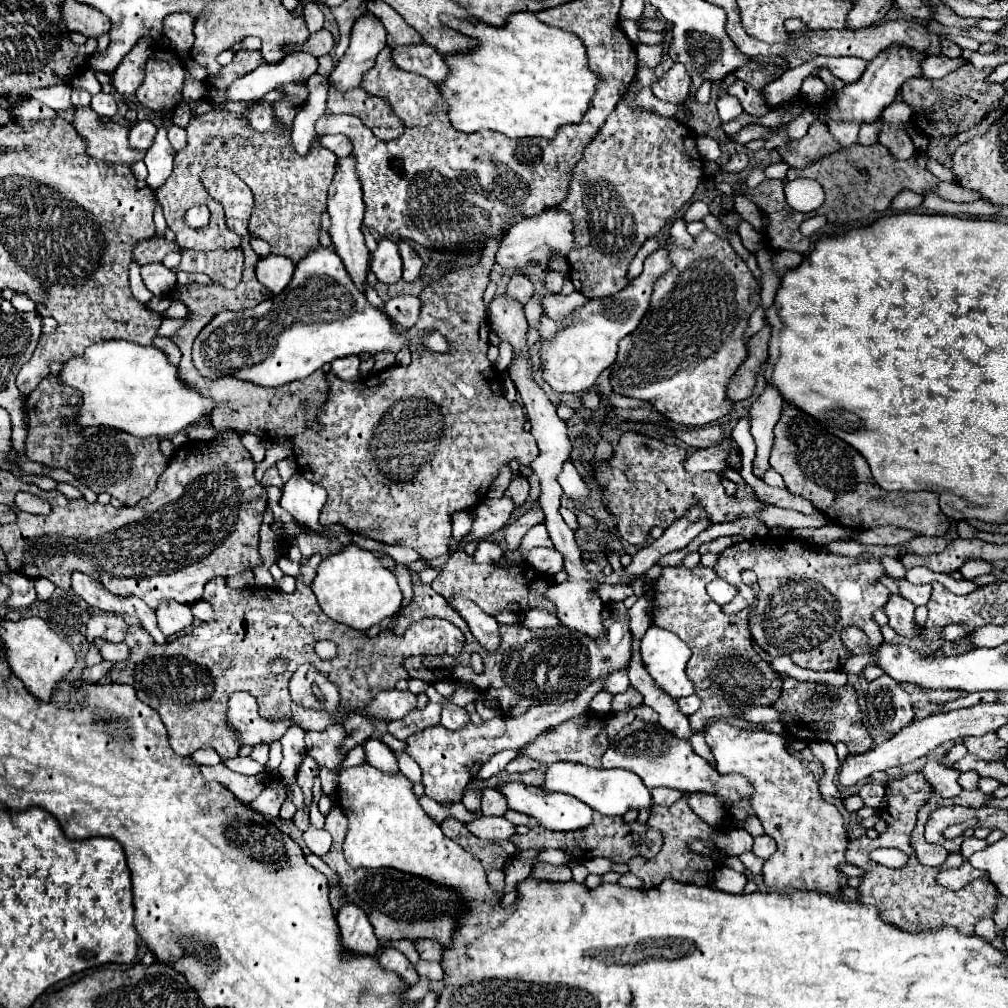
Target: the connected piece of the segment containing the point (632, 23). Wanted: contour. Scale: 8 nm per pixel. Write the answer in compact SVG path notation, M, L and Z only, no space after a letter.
M621 20L621 26L623 26L623 32L627 34L627 38L637 46L639 44L639 40L637 40L637 30L639 30L637 20Z

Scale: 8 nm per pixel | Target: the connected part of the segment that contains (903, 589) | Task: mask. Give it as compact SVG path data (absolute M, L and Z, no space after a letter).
M893 578L893 582L899 586L899 594L903 598L907 598L909 602L913 602L915 606L926 605L931 594L931 586L915 586L911 582L907 582L905 578Z

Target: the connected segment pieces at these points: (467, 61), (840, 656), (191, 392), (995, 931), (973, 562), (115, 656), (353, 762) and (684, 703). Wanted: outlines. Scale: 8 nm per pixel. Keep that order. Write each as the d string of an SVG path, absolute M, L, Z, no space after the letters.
M517 12L509 16L505 28L495 28L485 22L457 20L449 16L445 16L443 20L449 28L479 40L477 48L471 50L469 54L445 56L449 76L443 84L439 84L439 88L449 104L449 120L457 130L461 132L495 130L505 134L507 138L539 136L551 140L557 136L563 124L575 124L583 120L583 114L585 110L589 110L591 100L601 82L601 74L589 68L587 48L577 34L539 22L533 12Z
M767 536L767 538L755 538L755 540L743 540L739 544L733 544L725 548L719 554L719 560L715 564L715 570L722 579L736 586L738 595L723 606L727 614L735 614L752 605L756 598L752 589L741 580L743 570L753 570L759 580L759 596L755 606L749 612L749 630L753 634L753 640L769 654L769 656L789 656L795 664L807 670L841 670L845 666L845 660L851 658L851 650L841 640L841 630L845 626L857 626L867 634L867 648L873 650L881 646L883 636L881 628L873 620L873 612L881 608L887 598L889 590L879 582L879 576L885 574L883 564L879 558L871 560L859 560L859 558L845 558L831 552L819 552L813 544L791 540L789 536Z
M125 340L89 346L81 358L63 364L59 378L83 394L83 406L77 416L81 426L111 426L139 438L173 436L219 406L213 398L185 384L179 378L179 366L171 364L159 348Z
M991 917L980 919L975 924L975 933L989 942L992 942L999 934L1004 936L1004 932L996 927L994 920Z
M974 558L967 560L967 562L963 564L959 571L961 572L964 579L971 580L980 575L992 574L994 568L990 563L978 558Z
M97 638L97 640L95 640L95 646L97 646L97 650L101 650L103 660L121 662L121 660L129 658L129 648L127 648L125 644L113 644L113 642L107 642L107 640Z
M359 744L359 746L355 746L353 750L349 750L347 760L345 760L345 766L341 766L341 768L357 766L357 764L363 764L363 762L365 762L365 748L363 748L363 744Z
M695 694L688 697L676 698L675 700L679 706L679 709L683 710L683 714L687 716L690 716L696 712L701 705L700 699Z

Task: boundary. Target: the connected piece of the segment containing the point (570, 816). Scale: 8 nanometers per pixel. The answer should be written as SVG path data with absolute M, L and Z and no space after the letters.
M511 782L501 786L501 792L509 798L509 808L523 812L527 816L533 816L541 826L547 830L557 830L557 832L569 832L569 830L583 830L593 822L593 810L585 806L581 800L569 796L569 794L559 794L559 792L545 792L537 786L525 786L519 782Z

